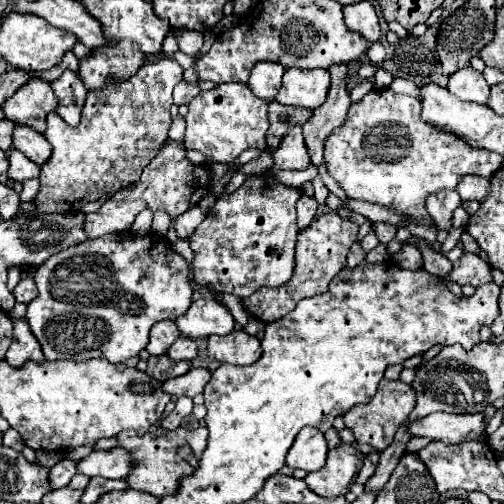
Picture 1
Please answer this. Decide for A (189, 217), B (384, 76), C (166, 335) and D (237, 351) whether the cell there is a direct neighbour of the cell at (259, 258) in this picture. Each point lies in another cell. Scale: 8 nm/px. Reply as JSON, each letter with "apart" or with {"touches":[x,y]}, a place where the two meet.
{"A":{"touches":[198,227]},"B":"apart","C":"apart","D":"apart"}

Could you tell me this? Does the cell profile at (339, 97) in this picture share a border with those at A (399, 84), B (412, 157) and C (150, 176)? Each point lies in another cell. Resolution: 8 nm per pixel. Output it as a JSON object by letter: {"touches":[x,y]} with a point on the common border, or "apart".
{"A":"apart","B":{"touches":[334,131]},"C":"apart"}

